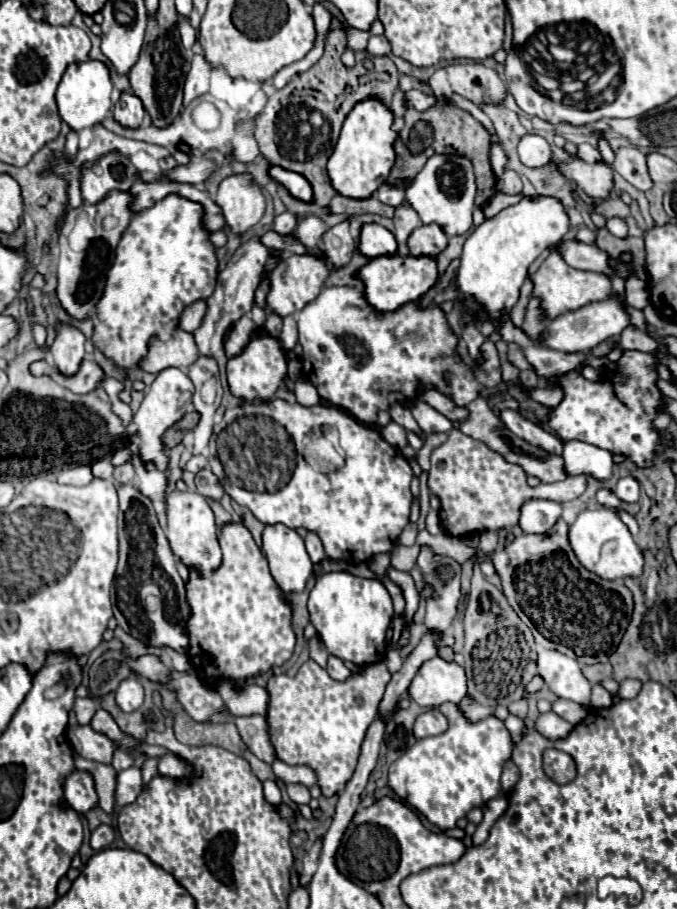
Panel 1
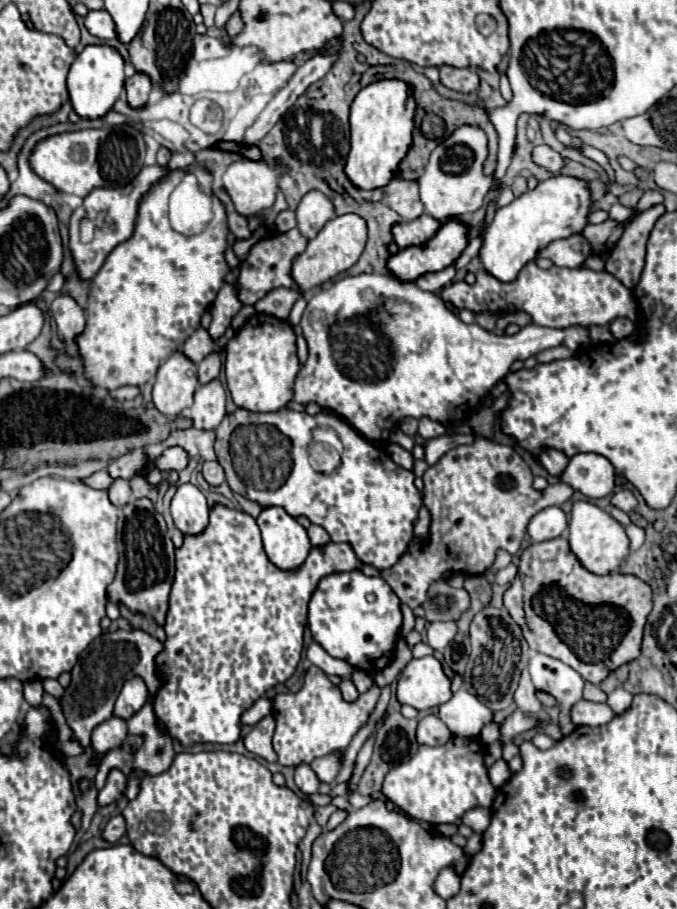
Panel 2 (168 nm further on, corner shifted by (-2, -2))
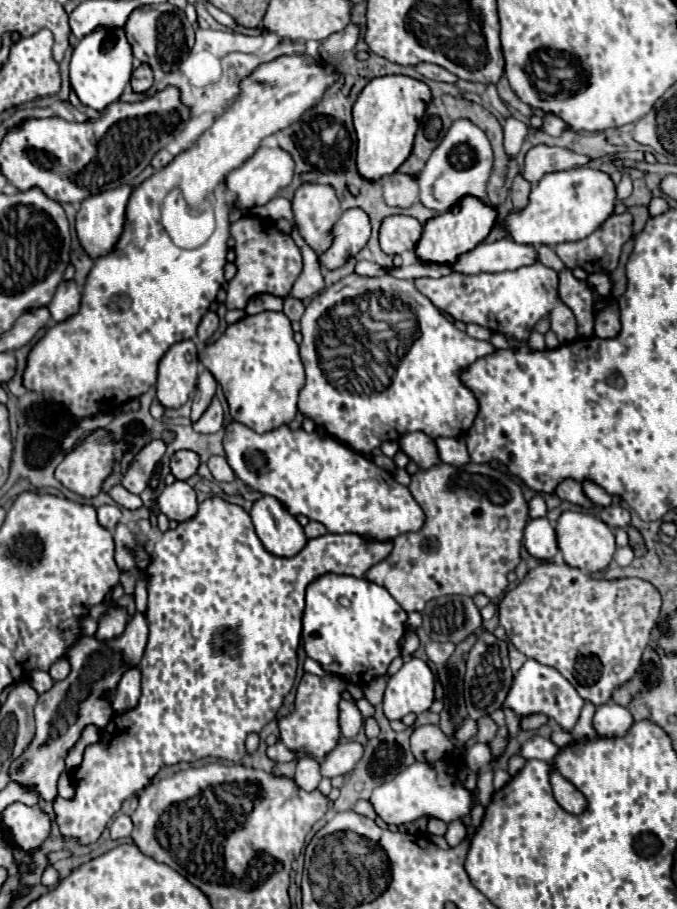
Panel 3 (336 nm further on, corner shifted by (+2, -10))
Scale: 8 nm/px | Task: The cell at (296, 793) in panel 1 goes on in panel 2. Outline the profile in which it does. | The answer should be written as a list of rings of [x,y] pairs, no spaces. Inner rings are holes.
[[[301,764],[295,768],[295,784],[307,796],[317,794],[317,790],[319,790],[319,780],[317,780],[315,772],[309,768],[309,764]]]

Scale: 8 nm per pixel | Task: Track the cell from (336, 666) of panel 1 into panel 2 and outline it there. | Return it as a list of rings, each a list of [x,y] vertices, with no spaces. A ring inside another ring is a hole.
[[[341,678],[341,682],[339,682],[339,688],[341,688],[341,692],[343,692],[343,698],[345,698],[347,702],[353,702],[353,700],[359,696],[359,692],[357,692],[355,684],[351,682],[351,678]]]

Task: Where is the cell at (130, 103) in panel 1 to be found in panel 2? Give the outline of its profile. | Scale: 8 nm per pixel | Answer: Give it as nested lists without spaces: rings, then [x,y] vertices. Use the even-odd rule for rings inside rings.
[[[133,74],[125,80],[125,100],[131,108],[143,108],[147,106],[151,92],[151,80],[141,74]]]

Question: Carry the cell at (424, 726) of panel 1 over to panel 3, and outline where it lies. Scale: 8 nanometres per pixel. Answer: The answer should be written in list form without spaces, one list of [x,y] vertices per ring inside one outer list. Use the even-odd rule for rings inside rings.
[[[433,724],[417,726],[411,734],[411,752],[419,762],[443,760],[447,754],[451,754],[451,750],[451,740]]]

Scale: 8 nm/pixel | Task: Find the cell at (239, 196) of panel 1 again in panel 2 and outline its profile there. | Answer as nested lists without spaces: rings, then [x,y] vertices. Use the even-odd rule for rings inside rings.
[[[239,160],[233,162],[223,174],[223,188],[231,196],[235,210],[251,218],[273,206],[279,190],[277,176],[281,168],[269,166],[265,160]]]

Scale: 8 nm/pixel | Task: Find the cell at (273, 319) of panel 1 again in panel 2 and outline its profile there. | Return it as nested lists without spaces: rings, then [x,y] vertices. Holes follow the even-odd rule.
[[[275,288],[273,292],[269,292],[269,296],[255,304],[255,310],[261,314],[271,314],[279,320],[287,320],[291,306],[295,304],[297,298],[299,298],[297,288]]]

